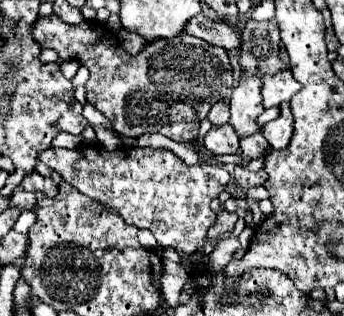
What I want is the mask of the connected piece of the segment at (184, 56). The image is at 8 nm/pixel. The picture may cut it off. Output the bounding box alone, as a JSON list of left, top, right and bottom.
[33,16,233,142]

